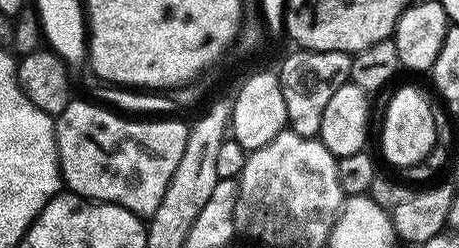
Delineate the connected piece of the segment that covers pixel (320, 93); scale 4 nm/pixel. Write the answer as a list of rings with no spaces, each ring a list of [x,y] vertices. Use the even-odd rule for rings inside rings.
[[[292,49],[292,54],[277,67],[281,96],[285,96],[285,112],[290,130],[299,136],[314,138],[321,128],[321,116],[333,92],[341,88],[351,77],[352,55],[345,52],[317,52],[316,50]]]

